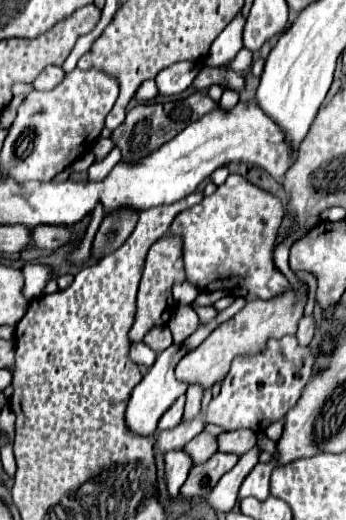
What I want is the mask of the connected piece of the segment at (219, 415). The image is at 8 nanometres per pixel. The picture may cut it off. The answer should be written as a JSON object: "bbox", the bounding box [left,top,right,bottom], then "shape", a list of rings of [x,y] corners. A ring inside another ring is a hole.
{"bbox":[156,335,316,453],"shape":[[[294,335],[282,339],[270,339],[266,343],[266,349],[262,353],[256,353],[254,357],[234,359],[228,375],[222,381],[220,395],[216,399],[212,397],[210,405],[202,409],[196,419],[180,421],[176,429],[162,431],[156,437],[160,451],[166,453],[172,449],[182,449],[186,445],[186,439],[198,435],[208,423],[220,425],[228,431],[250,429],[254,433],[264,433],[268,425],[280,421],[296,405],[302,389],[306,387],[306,381],[312,377],[314,361],[316,355],[312,347],[302,347]]]}

